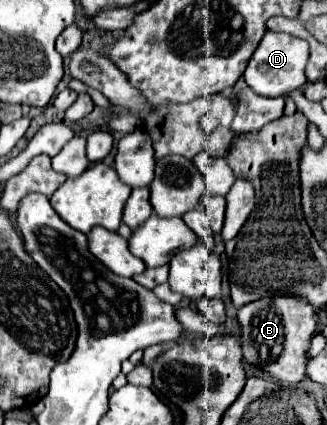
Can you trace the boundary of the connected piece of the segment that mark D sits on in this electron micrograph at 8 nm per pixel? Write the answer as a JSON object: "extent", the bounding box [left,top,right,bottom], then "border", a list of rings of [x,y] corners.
{"extent":[243,30,309,98],"border":[[[267,30],[261,44],[257,46],[257,50],[253,52],[247,70],[243,74],[245,82],[249,88],[253,88],[253,92],[257,92],[259,96],[267,96],[267,98],[277,98],[277,96],[287,96],[289,92],[301,88],[307,78],[305,78],[305,62],[309,56],[309,44],[297,36],[289,36],[285,32],[273,32]]]}

